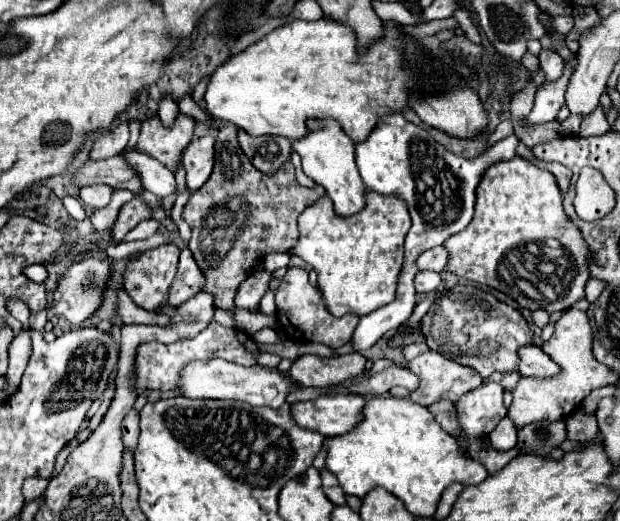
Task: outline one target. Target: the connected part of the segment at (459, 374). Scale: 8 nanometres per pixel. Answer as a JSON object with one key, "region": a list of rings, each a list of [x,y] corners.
{"region":[[[432,350],[426,352],[426,354],[420,354],[420,356],[414,358],[414,360],[410,360],[410,362],[408,362],[408,368],[420,376],[420,388],[418,388],[416,392],[411,392],[410,400],[416,402],[416,404],[422,404],[422,406],[430,406],[432,402],[438,402],[438,400],[442,400],[442,398],[446,398],[446,400],[450,400],[450,402],[456,402],[458,396],[462,396],[462,394],[468,392],[470,388],[482,386],[484,382],[498,382],[498,384],[502,384],[502,388],[504,388],[506,392],[512,392],[512,390],[514,390],[514,384],[520,380],[520,374],[518,374],[518,372],[508,372],[508,374],[494,372],[492,376],[482,378],[474,368],[462,366],[462,364],[458,364],[458,362],[454,362],[454,360],[448,360],[448,358],[444,358],[442,354],[432,352]]]}

